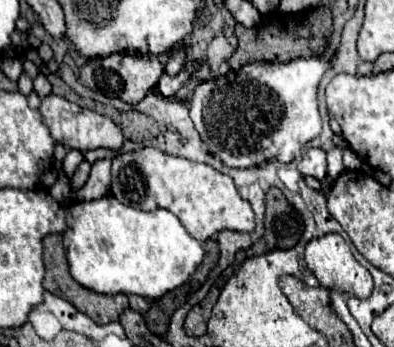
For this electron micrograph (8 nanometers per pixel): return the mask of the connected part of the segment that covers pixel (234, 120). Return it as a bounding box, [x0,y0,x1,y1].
[188,56,328,168]

